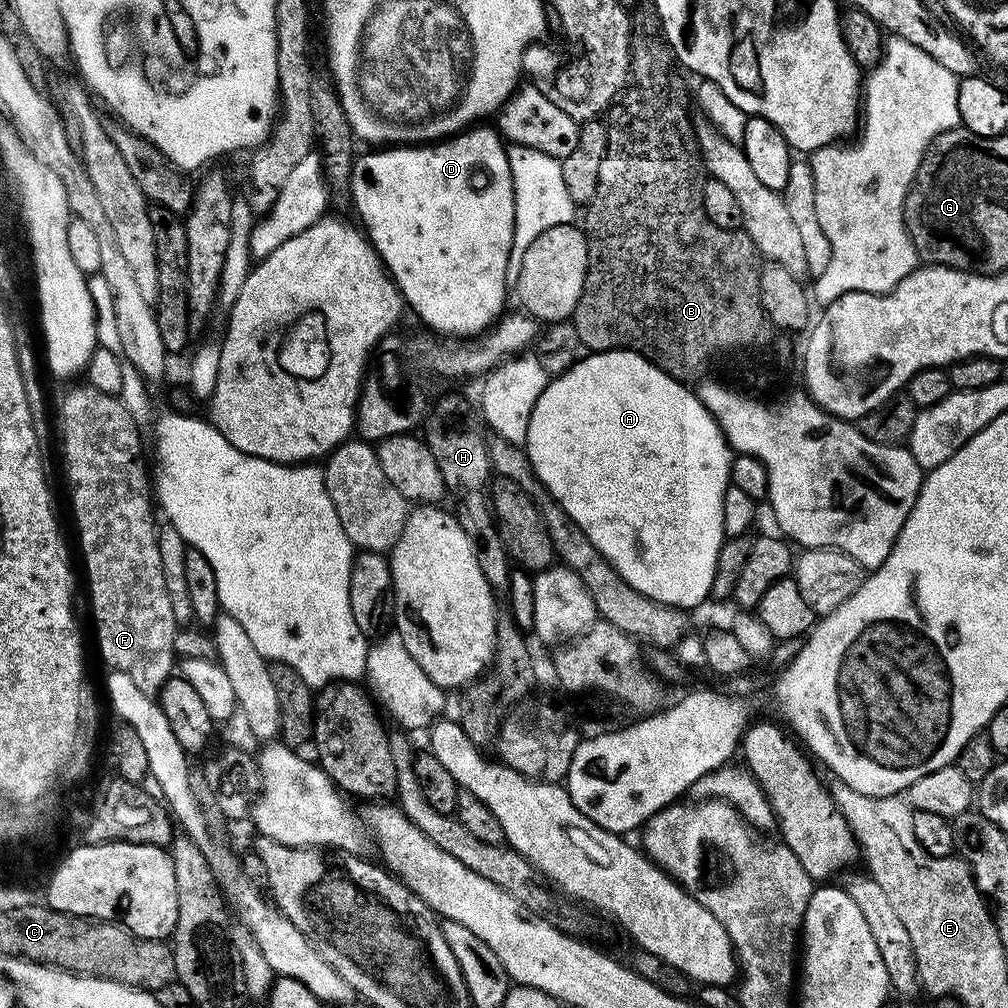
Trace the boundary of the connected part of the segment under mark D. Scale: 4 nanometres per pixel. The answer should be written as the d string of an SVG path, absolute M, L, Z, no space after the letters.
M473 126L466 128L455 136L449 136L439 142L431 144L417 144L415 146L380 146L375 150L368 150L365 156L357 155L352 165L352 183L350 197L356 212L360 215L359 223L363 231L372 242L372 247L384 262L388 275L395 280L404 297L404 303L420 315L425 329L445 338L471 338L488 331L501 316L505 315L504 299L510 296L510 277L508 263L510 250L514 238L514 214L516 213L516 199L514 198L514 182L510 174L508 149L505 141L495 127Z

